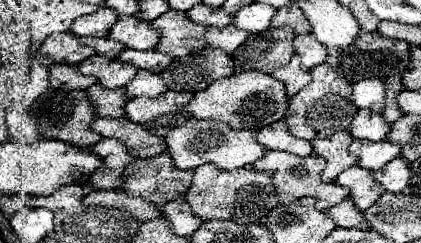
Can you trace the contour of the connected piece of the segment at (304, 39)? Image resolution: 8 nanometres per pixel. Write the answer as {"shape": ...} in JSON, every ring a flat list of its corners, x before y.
{"shape":[[311,34,295,36,293,38,293,48,295,48,295,54,299,54,299,58,301,58,301,66,305,66,307,70,325,62,327,52]]}

